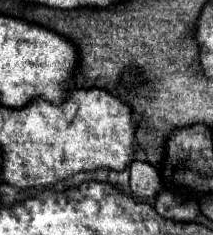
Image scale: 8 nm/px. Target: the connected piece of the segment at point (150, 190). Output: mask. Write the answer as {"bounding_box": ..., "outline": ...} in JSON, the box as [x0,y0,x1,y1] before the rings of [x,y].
{"bounding_box":[129,161,163,197],"outline":[[[133,161],[129,171],[131,171],[129,187],[139,197],[153,197],[163,187],[161,175],[159,175],[159,171],[151,163]]]}

